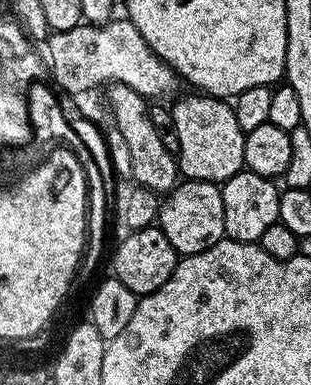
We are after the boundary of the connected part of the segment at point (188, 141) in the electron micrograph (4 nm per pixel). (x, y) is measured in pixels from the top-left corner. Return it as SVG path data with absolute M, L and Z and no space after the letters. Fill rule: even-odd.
M192 95L185 96L182 100L177 100L174 104L171 104L175 131L179 134L179 150L175 153L179 172L187 180L206 180L212 184L220 185L245 168L246 132L239 126L239 122L235 122L232 103L216 96Z

